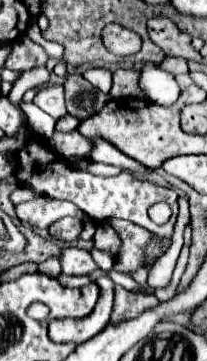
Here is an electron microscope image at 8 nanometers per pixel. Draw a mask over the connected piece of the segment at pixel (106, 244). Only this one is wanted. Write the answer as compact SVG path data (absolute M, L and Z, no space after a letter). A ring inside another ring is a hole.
M104 222L102 226L96 228L94 248L106 250L106 252L110 252L110 254L116 258L116 256L118 256L118 250L120 250L120 244L122 244L122 240L120 240L118 232L116 232L108 222Z

